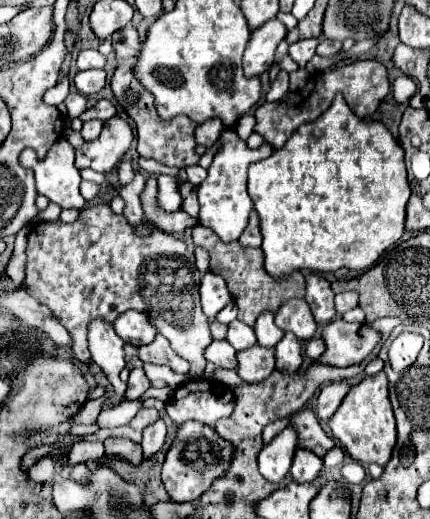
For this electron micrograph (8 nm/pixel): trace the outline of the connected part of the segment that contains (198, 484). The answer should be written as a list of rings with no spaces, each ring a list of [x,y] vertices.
[[[186,421],[180,427],[162,465],[162,483],[172,501],[198,501],[200,495],[212,485],[212,481],[220,477],[224,469],[228,469],[232,451],[232,445],[228,445],[228,441],[224,441],[212,427],[196,421]]]

